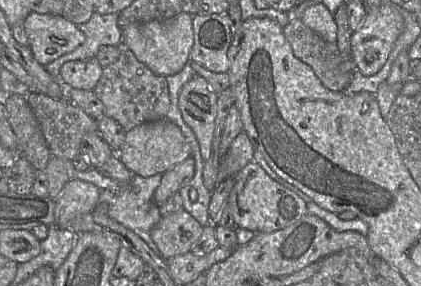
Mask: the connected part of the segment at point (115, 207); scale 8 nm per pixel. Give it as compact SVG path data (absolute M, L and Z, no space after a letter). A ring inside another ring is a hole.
M69 163L69 172L71 173L71 178L94 184L99 189L99 204L105 208L106 214L111 219L130 229L154 252L158 253L158 248L151 237L151 231L161 218L160 206L154 202L153 195L161 182L162 174L155 174L150 177L133 174L131 179L125 183L102 175L96 168L88 171L76 171L71 163Z

